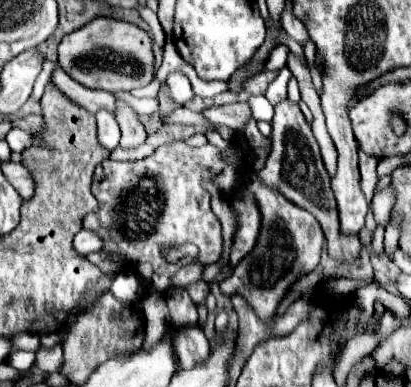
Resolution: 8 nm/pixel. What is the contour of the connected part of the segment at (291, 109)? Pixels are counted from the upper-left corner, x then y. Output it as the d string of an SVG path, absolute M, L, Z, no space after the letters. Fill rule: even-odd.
M285 100L275 106L275 116L271 120L271 126L273 126L273 132L271 132L273 150L267 158L265 168L259 172L259 178L265 184L279 188L279 192L283 192L283 196L287 196L287 200L295 202L297 206L305 208L307 212L311 212L317 218L317 222L321 224L323 234L327 238L331 258L341 260L341 262L359 260L359 250L361 250L359 236L345 234L339 228L339 210L337 210L337 202L335 202L335 196L331 190L331 176L323 166L317 140L309 128L309 124L305 122L303 112L299 110L297 104L293 104L291 100Z

